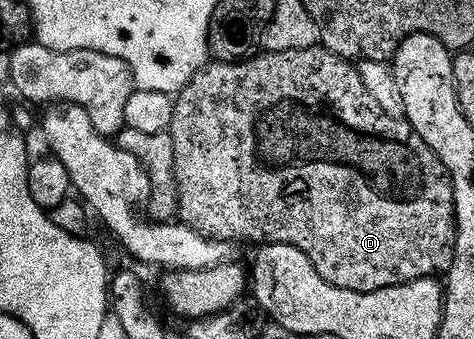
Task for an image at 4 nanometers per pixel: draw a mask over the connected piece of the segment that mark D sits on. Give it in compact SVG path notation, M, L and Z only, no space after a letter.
M319 44L311 46L310 48L291 49L287 52L274 52L273 54L260 52L257 58L248 56L239 61L209 61L207 64L201 66L200 69L193 74L192 79L175 95L172 104L172 124L170 133L172 135L172 147L174 148L174 168L172 171L176 177L178 218L183 225L189 226L191 230L198 232L204 238L212 238L215 242L226 242L229 244L235 244L235 242L256 242L255 244L260 244L265 240L268 242L291 244L291 246L298 248L308 256L310 264L314 264L314 268L318 272L318 276L322 276L322 280L326 280L338 288L350 288L351 290L377 290L378 288L386 288L387 286L397 286L398 284L409 282L410 280L440 276L447 271L448 265L452 262L452 246L456 243L456 228L455 225L453 225L454 215L452 213L454 196L452 195L452 181L446 172L446 168L442 164L442 160L438 160L438 156L434 156L432 149L420 139L418 132L414 132L414 128L407 120L403 117L395 118L394 116L390 116L374 100L374 96L370 96L370 92L366 92L366 88L362 88L360 71L351 61L342 59L338 57L337 54L332 54Z

